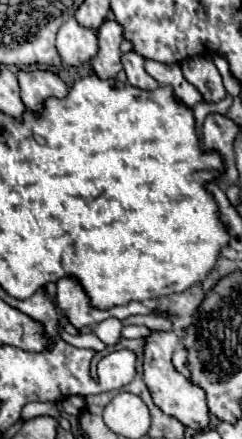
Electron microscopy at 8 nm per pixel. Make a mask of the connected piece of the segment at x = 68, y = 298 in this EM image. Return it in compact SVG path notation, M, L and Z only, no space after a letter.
M62 277L56 285L58 285L56 303L58 303L60 311L70 319L70 323L78 329L92 327L108 317L126 319L128 315L136 315L136 313L142 313L142 315L154 313L154 309L146 307L144 303L128 303L126 307L112 307L112 309L92 307L86 291L74 277Z

